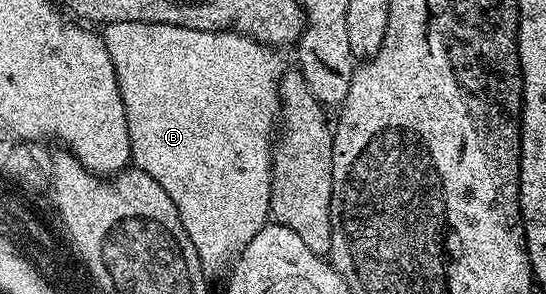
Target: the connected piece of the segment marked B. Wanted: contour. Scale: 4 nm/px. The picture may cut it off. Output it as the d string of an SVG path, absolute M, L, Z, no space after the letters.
M113 22L102 29L101 35L109 50L109 58L113 58L113 70L117 74L121 102L125 102L125 118L129 126L129 142L131 143L131 164L145 174L149 174L149 178L153 178L153 182L157 182L157 186L161 186L161 190L165 190L165 194L173 198L173 206L177 206L181 226L185 226L185 234L189 234L189 242L193 242L193 250L197 250L197 258L201 258L203 272L208 278L215 278L223 267L226 269L239 253L245 250L245 246L249 246L249 242L253 242L257 230L261 230L269 222L271 149L279 115L279 80L285 71L283 60L279 57L280 53L270 44L262 44L251 36L241 35L240 32L185 30L181 26L146 24L145 22Z

